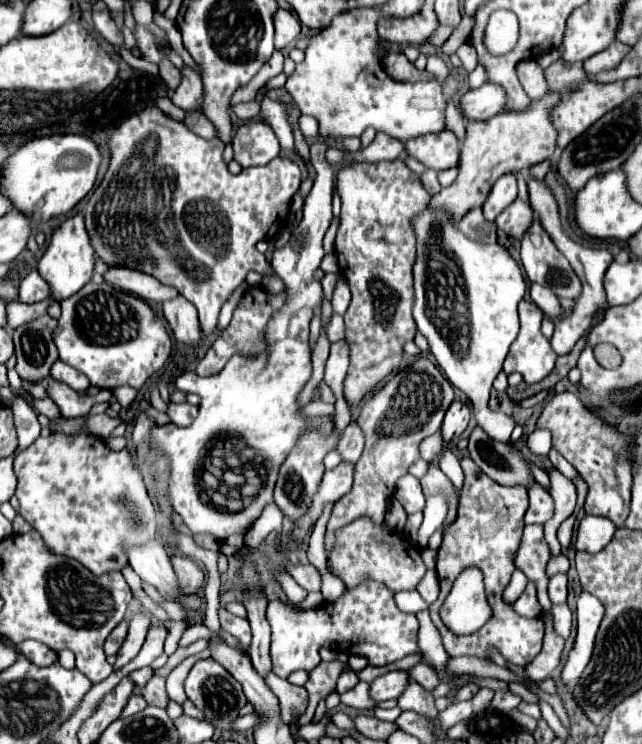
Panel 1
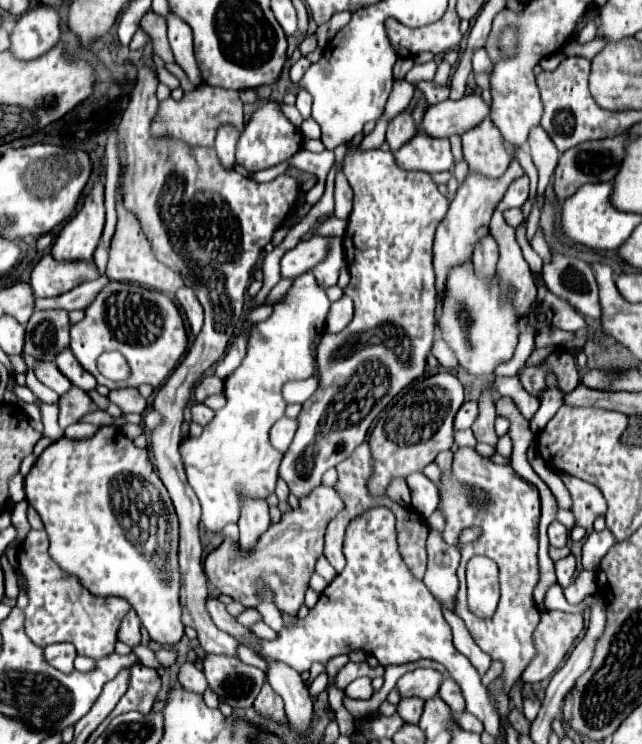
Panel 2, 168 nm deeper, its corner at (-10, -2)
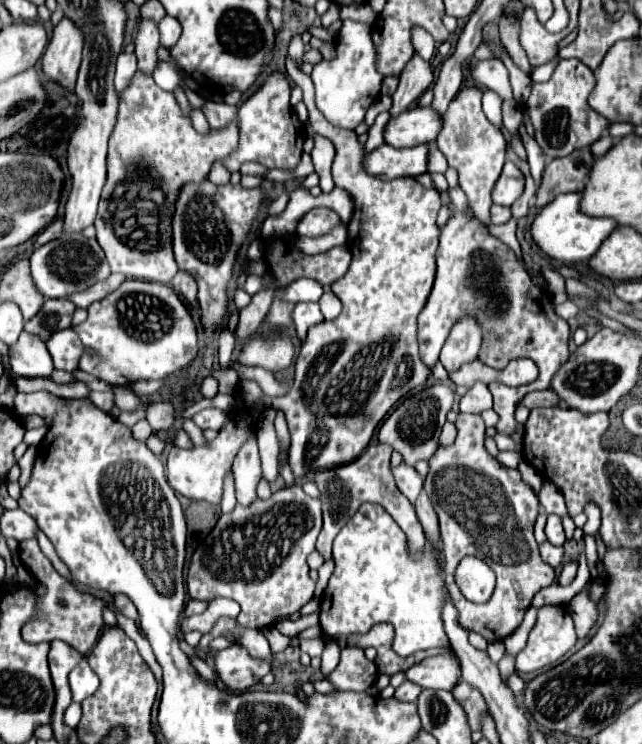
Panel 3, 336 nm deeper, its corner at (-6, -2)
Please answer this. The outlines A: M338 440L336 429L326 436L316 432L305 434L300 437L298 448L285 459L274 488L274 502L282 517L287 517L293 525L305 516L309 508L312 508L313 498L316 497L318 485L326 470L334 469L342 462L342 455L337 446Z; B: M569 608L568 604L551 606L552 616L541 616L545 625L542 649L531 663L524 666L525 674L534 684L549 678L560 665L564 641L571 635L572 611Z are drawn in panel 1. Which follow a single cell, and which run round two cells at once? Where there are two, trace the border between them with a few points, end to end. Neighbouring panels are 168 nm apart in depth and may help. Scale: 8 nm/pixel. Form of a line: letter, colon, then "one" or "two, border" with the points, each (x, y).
A: two, border (336, 445), (323, 458), (323, 465), (326, 469)
B: two, border (551, 617), (552, 629), (564, 640)

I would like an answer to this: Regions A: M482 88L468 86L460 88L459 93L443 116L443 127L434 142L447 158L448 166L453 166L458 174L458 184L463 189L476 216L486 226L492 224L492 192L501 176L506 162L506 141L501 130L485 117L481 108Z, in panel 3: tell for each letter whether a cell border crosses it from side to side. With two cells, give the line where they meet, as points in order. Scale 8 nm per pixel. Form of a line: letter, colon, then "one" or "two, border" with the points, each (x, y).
A: one

